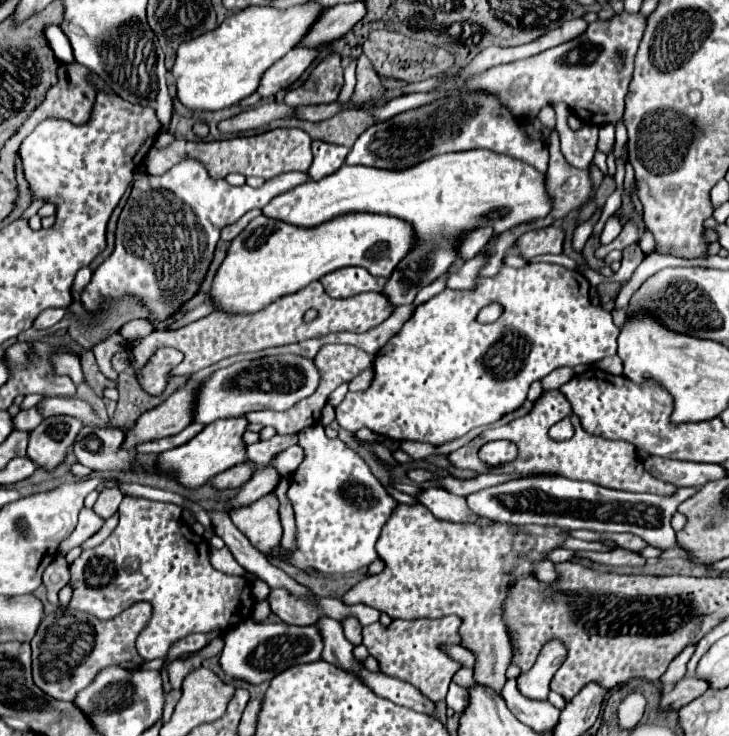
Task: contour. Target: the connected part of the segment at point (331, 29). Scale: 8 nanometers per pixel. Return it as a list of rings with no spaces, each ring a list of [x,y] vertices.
[[[364,2],[354,4],[338,4],[334,8],[326,8],[306,36],[300,40],[300,48],[318,48],[320,44],[328,44],[340,36],[344,36],[362,16],[366,14]]]

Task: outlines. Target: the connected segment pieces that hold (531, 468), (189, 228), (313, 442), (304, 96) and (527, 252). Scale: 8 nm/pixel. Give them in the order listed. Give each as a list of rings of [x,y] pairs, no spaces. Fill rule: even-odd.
[[[546,390],[536,402],[532,412],[528,412],[522,418],[512,420],[506,426],[498,428],[498,438],[506,438],[510,442],[516,442],[518,446],[518,458],[510,464],[498,466],[498,468],[488,468],[478,460],[478,450],[486,442],[486,436],[480,434],[460,450],[452,452],[448,456],[450,464],[462,470],[472,470],[474,474],[514,474],[514,476],[532,476],[532,474],[560,474],[570,480],[586,480],[594,482],[604,488],[614,488],[614,490],[626,490],[626,492],[652,492],[660,496],[674,496],[678,490],[674,484],[662,482],[654,478],[646,468],[644,462],[638,458],[634,444],[624,442],[624,440],[606,440],[600,436],[592,436],[584,432],[580,426],[578,416],[572,412],[570,402],[560,390]],[[562,418],[570,418],[574,426],[574,436],[572,440],[566,442],[556,442],[548,436],[548,428],[560,422]]]
[[[184,160],[178,166],[170,168],[162,176],[150,176],[142,174],[134,180],[132,194],[120,214],[118,230],[116,230],[116,250],[108,260],[104,260],[98,270],[92,276],[92,282],[86,286],[82,294],[82,304],[90,310],[98,308],[104,298],[120,298],[124,292],[140,296],[150,310],[160,320],[166,320],[172,312],[180,308],[182,302],[192,298],[198,292],[198,286],[210,266],[216,242],[220,238],[220,228],[234,224],[240,216],[244,216],[248,210],[264,208],[274,196],[292,190],[298,184],[308,182],[310,176],[306,172],[284,172],[280,176],[274,176],[264,182],[260,188],[244,186],[230,186],[226,180],[214,180],[208,176],[208,172],[198,164],[196,160]]]
[[[314,424],[298,432],[298,446],[304,450],[304,460],[292,474],[290,488],[286,492],[296,514],[296,550],[290,554],[288,562],[300,570],[314,568],[322,574],[350,574],[362,566],[370,566],[378,558],[374,546],[380,530],[392,516],[398,502],[386,492],[354,450],[350,450],[342,440],[328,438],[324,434],[322,424]]]
[[[336,52],[326,54],[326,58],[322,58],[318,62],[318,66],[312,70],[310,78],[302,86],[290,90],[284,98],[284,102],[290,106],[334,102],[344,84],[342,72],[344,72],[344,68],[342,68],[340,54],[336,54]]]
[[[556,226],[530,230],[514,244],[522,258],[530,260],[538,254],[562,254],[564,252],[564,230]]]

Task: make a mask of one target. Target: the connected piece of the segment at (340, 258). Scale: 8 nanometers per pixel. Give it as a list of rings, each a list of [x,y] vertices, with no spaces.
[[[258,216],[230,242],[228,254],[212,280],[208,300],[224,314],[254,314],[338,268],[362,266],[372,276],[388,278],[412,242],[410,224],[402,224],[394,216],[340,216],[330,224],[322,224],[322,228],[294,228]]]

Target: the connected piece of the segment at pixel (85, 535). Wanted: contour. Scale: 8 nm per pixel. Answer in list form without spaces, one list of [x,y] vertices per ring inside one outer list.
[[[84,508],[82,512],[80,512],[80,518],[78,518],[78,526],[74,528],[74,532],[72,532],[72,536],[68,536],[62,544],[60,544],[60,548],[58,548],[58,552],[62,554],[62,556],[66,556],[72,548],[76,548],[76,546],[80,546],[84,540],[88,540],[94,532],[98,532],[98,528],[102,526],[102,518],[98,518],[92,510],[88,510],[88,508]]]

